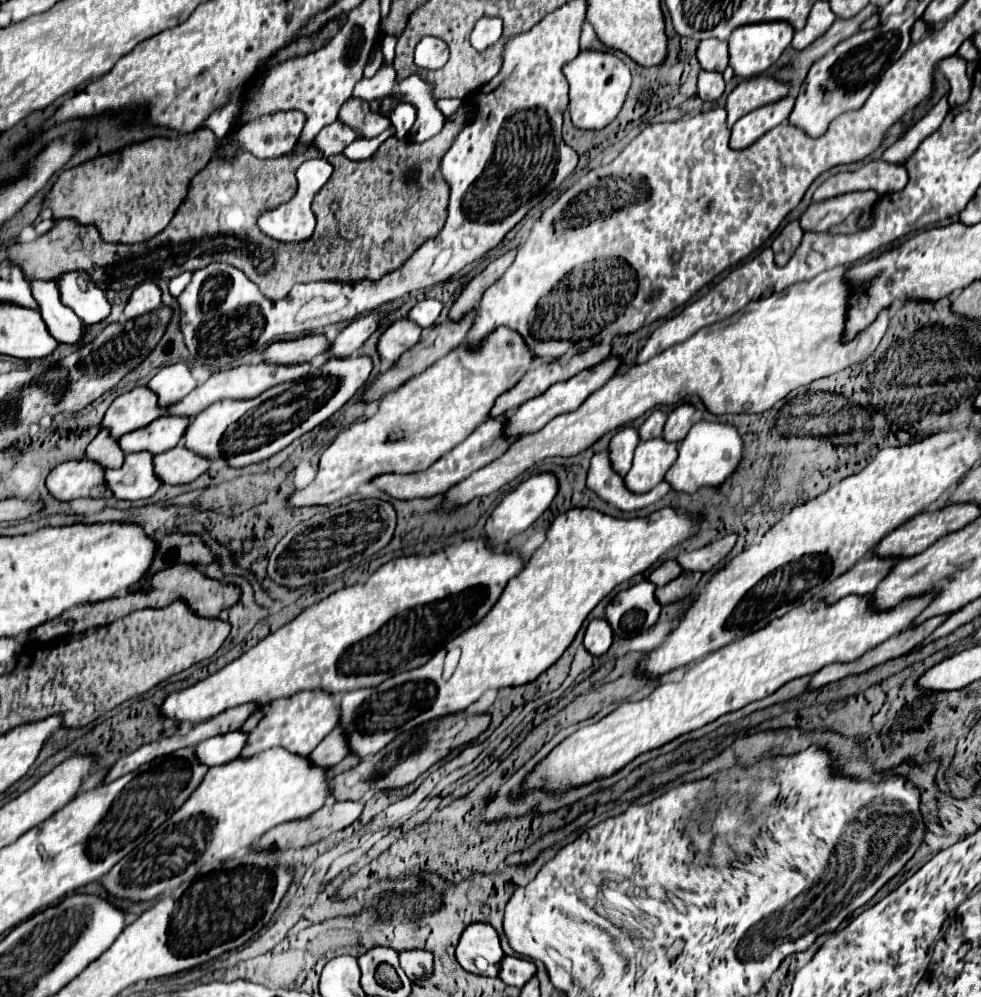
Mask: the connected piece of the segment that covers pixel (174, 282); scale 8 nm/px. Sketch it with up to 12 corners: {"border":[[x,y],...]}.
{"border":[[192,272],[170,280],[172,296],[180,296],[192,278]]}

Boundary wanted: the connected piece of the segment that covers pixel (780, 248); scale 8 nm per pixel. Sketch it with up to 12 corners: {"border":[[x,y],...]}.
{"border":[[790,220],[774,238],[778,266],[786,266],[802,240],[798,220]]}

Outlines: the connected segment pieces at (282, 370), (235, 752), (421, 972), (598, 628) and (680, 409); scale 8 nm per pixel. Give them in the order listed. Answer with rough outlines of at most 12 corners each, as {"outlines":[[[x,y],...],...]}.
{"outlines":[[[248,364],[220,370],[170,416],[194,418],[210,404],[248,400],[304,378],[312,364]],[[244,730],[198,744],[208,766],[240,756],[250,734]],[[402,950],[400,966],[410,980],[432,974],[428,950]],[[592,620],[584,648],[602,656],[612,646],[612,628],[606,620]],[[690,402],[668,414],[664,438],[680,442],[692,426],[696,408]]]}

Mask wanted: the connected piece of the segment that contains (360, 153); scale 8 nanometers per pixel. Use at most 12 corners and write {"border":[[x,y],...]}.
{"border":[[389,137],[356,138],[343,151],[350,160],[368,160]]}

